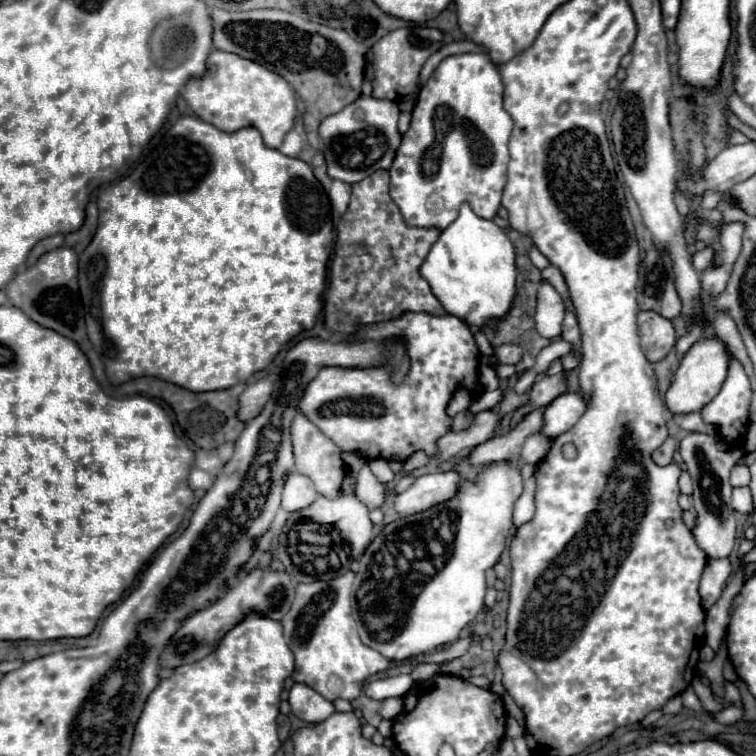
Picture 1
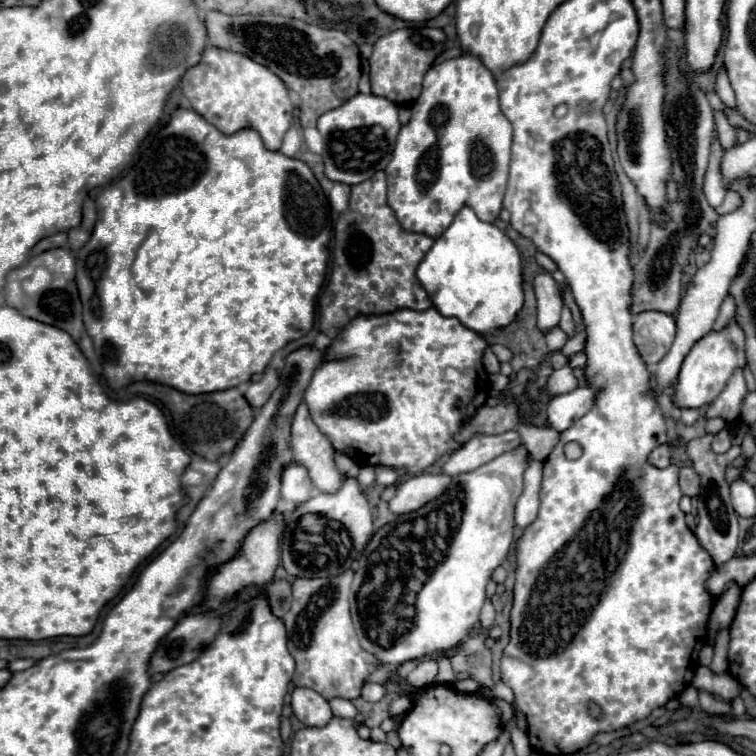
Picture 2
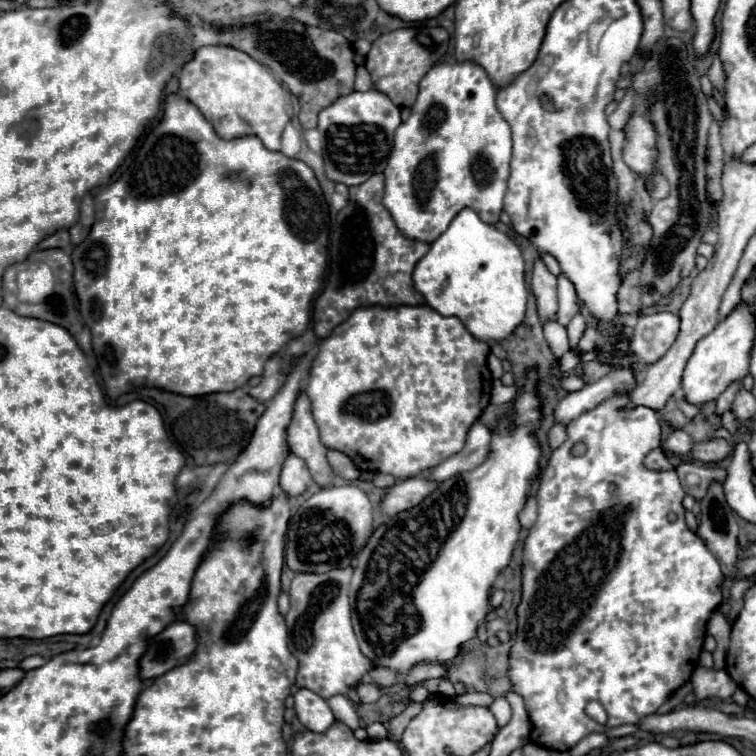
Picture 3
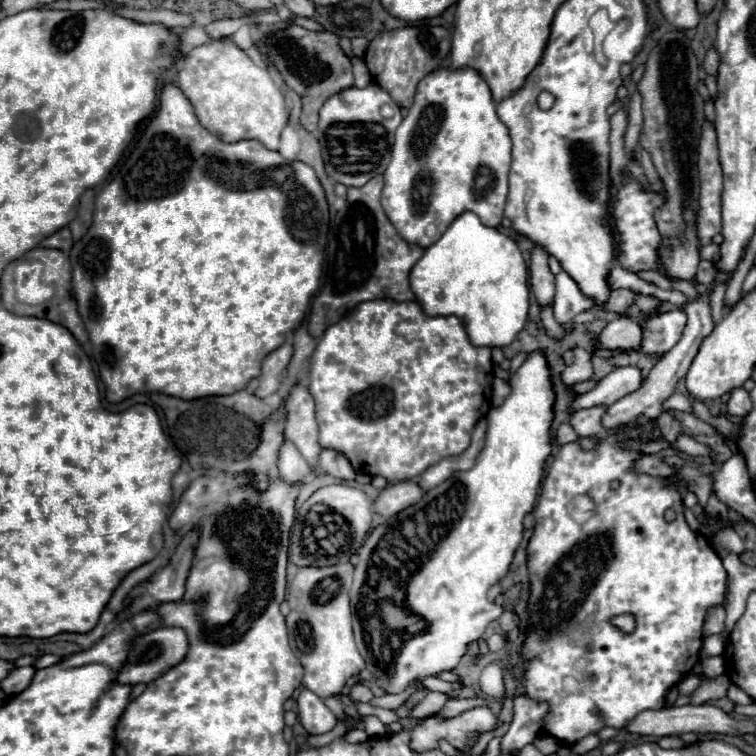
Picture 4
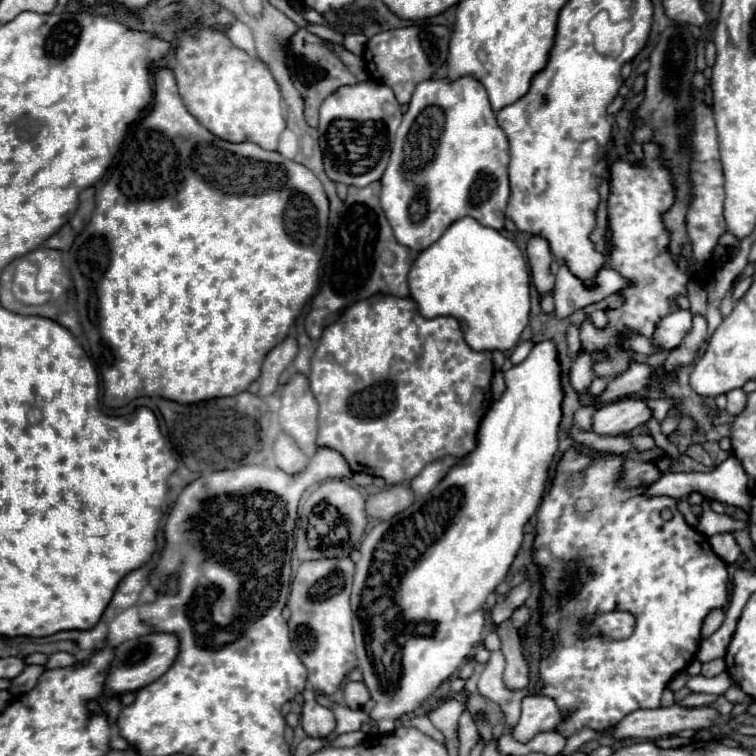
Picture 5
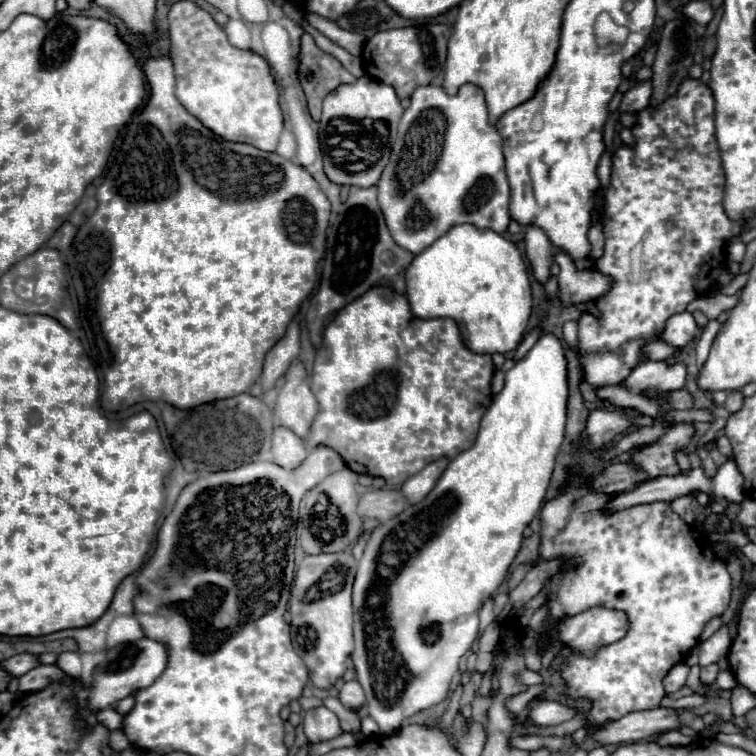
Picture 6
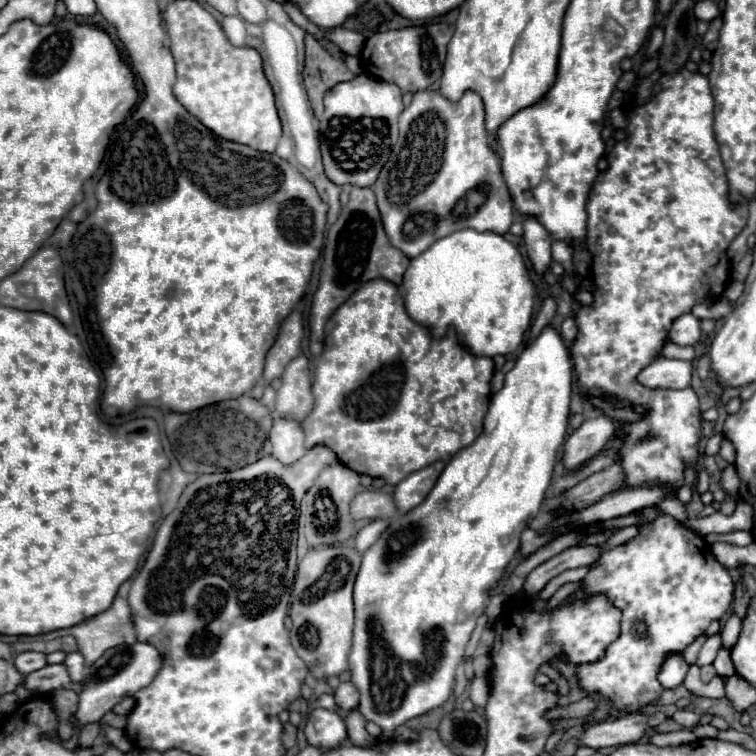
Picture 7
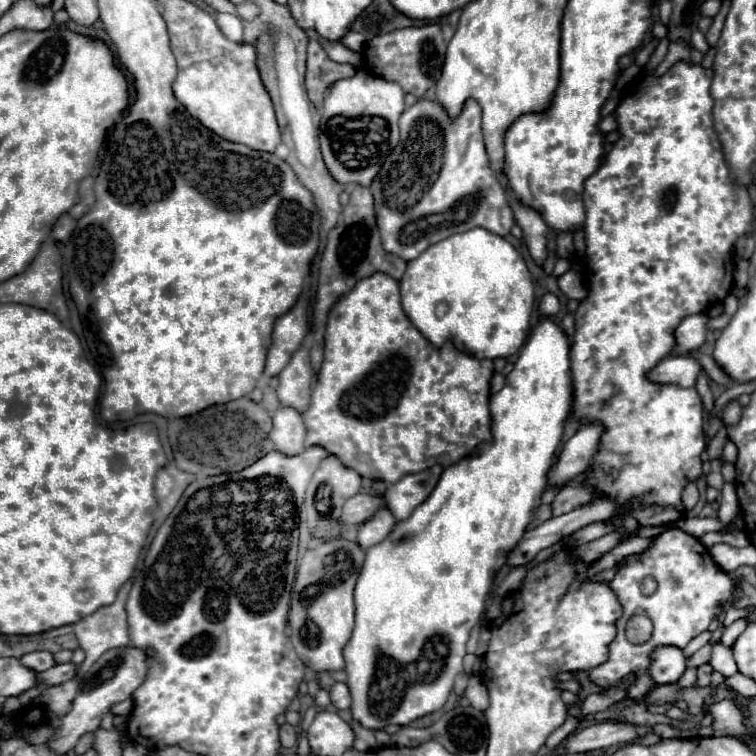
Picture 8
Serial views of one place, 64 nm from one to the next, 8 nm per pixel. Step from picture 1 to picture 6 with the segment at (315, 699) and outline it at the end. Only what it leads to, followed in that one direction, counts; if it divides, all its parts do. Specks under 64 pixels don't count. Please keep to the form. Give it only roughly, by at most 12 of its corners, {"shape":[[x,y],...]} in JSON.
{"shape":[[318,706],[304,714],[312,744],[334,740],[344,730],[334,712]]}

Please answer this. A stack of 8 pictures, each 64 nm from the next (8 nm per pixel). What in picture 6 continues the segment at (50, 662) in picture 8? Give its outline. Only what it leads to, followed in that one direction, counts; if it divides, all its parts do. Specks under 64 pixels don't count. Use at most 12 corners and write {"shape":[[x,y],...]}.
{"shape":[[16,654],[2,662],[16,678],[40,666],[36,654]]}

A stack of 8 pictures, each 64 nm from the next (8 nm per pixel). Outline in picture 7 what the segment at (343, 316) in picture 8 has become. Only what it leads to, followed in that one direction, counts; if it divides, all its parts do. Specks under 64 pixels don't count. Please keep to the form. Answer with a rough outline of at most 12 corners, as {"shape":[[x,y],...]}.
{"shape":[[396,284],[326,322],[306,448],[396,486],[484,430],[492,358]]}

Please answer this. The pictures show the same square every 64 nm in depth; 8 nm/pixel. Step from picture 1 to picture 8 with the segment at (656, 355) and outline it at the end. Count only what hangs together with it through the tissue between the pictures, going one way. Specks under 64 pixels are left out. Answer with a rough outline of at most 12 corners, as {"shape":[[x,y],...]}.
{"shape":[[686,316],[676,328],[680,352],[698,350],[706,342],[708,316]]}

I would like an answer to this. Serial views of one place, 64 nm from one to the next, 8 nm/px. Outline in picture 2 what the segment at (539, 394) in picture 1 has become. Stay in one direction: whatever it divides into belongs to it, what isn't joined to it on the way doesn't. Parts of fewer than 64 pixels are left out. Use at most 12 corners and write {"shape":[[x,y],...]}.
{"shape":[[566,364],[548,380],[548,394],[558,396],[578,388],[574,368]]}

